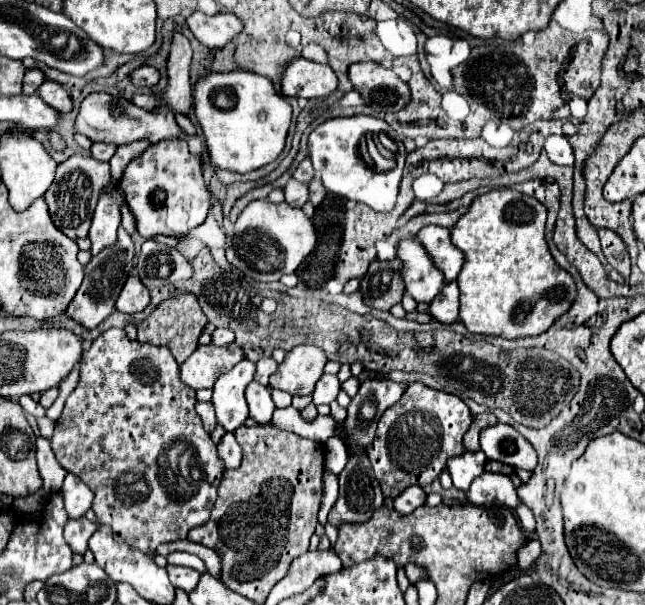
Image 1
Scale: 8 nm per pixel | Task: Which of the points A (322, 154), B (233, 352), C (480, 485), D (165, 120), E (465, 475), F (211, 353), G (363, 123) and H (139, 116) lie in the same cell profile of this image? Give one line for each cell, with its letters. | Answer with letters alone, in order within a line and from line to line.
A G
B F
C
D H
E

